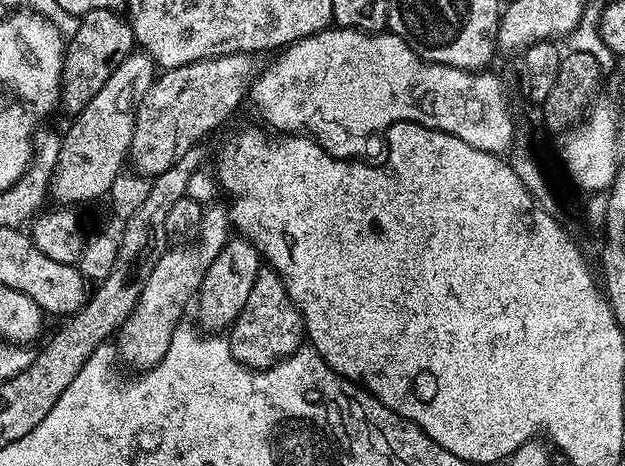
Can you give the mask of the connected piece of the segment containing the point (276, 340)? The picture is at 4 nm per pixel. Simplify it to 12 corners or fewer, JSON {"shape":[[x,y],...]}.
{"shape":[[260,267],[230,325],[231,353],[271,368],[305,344],[282,277]]}

